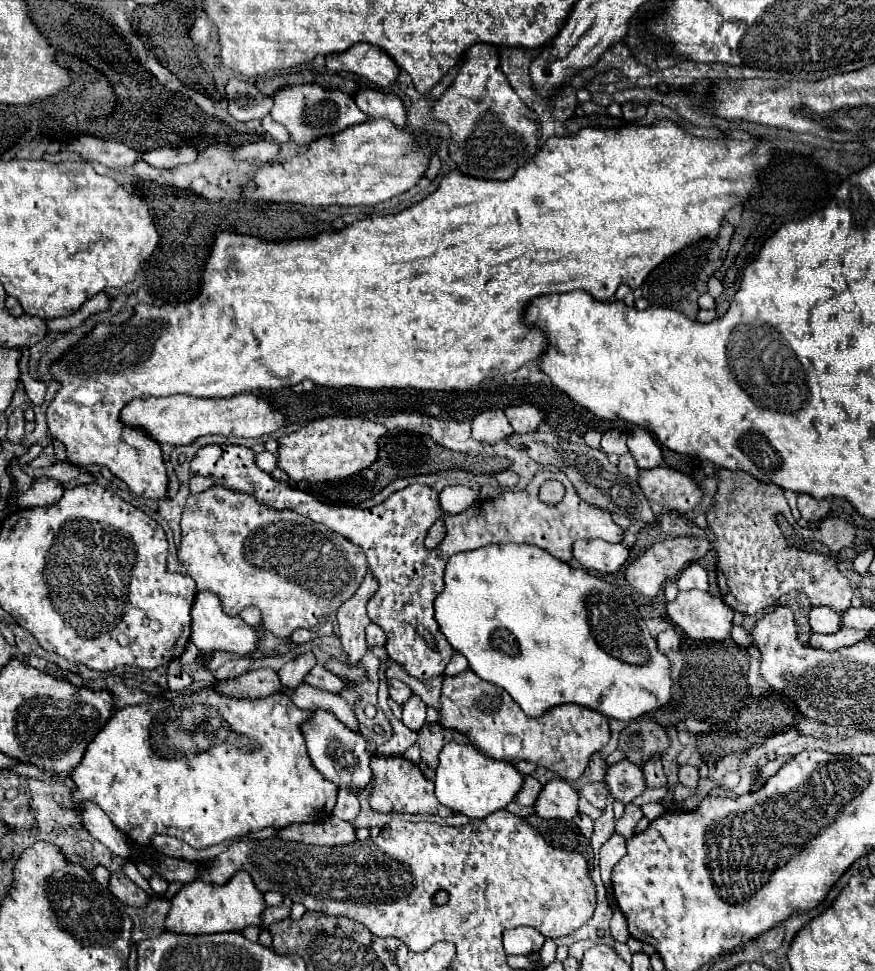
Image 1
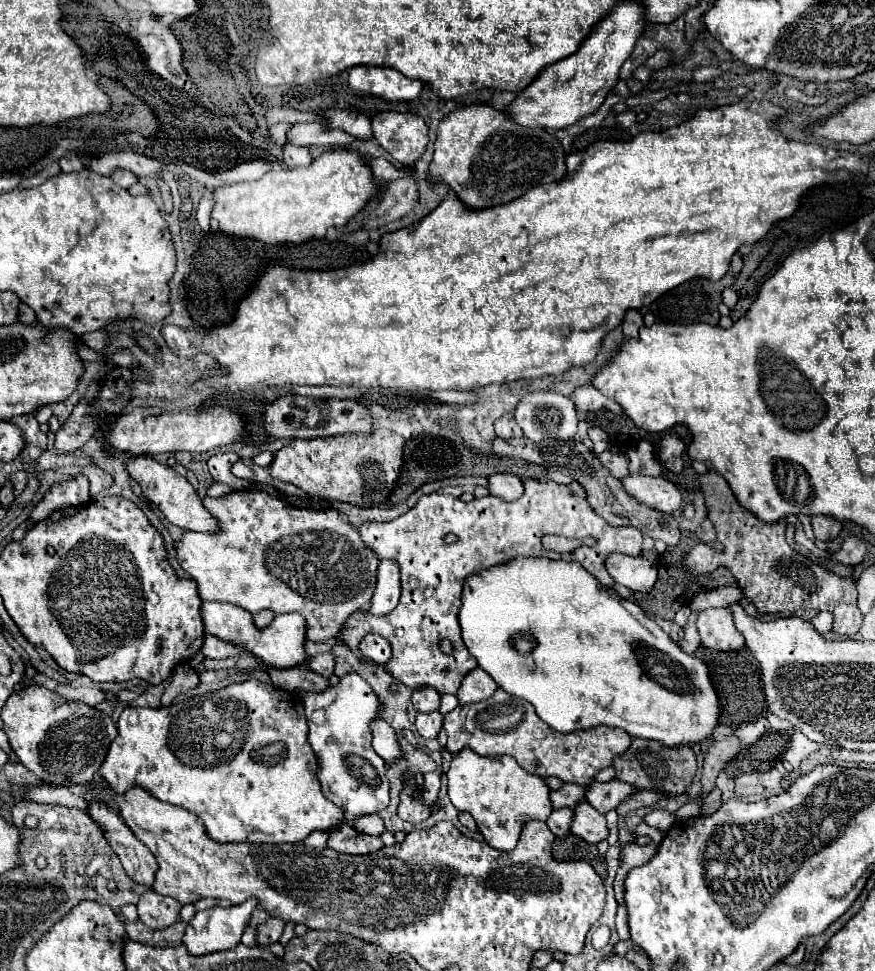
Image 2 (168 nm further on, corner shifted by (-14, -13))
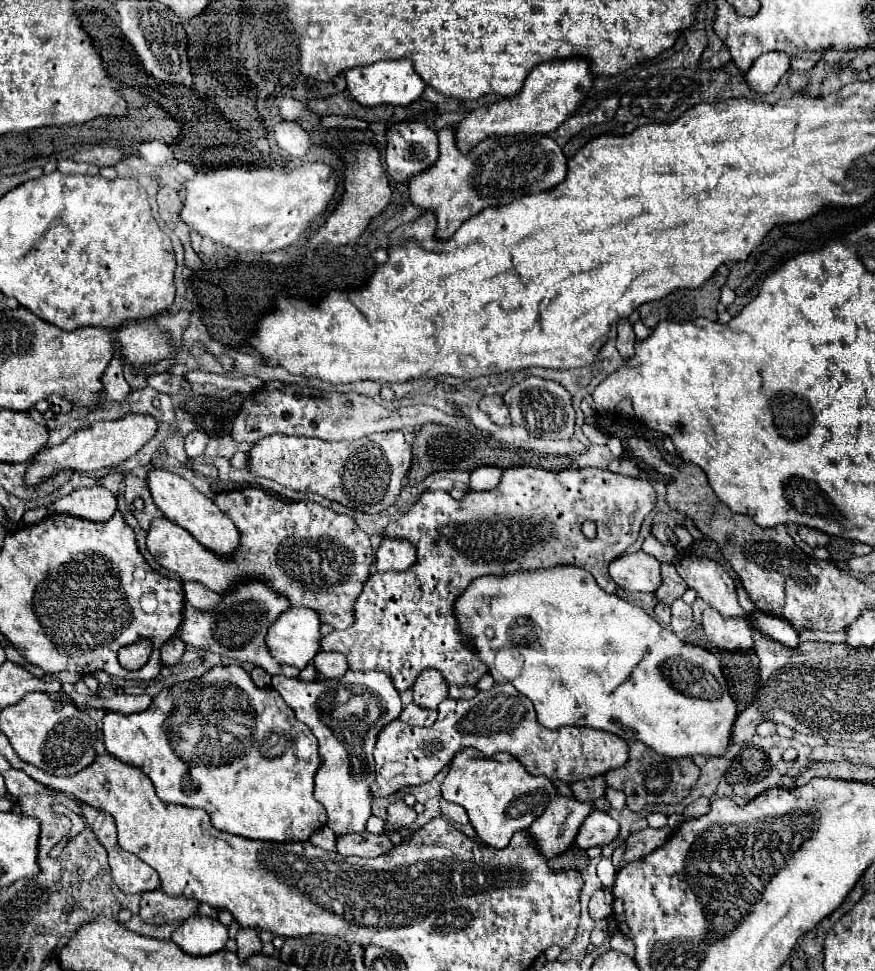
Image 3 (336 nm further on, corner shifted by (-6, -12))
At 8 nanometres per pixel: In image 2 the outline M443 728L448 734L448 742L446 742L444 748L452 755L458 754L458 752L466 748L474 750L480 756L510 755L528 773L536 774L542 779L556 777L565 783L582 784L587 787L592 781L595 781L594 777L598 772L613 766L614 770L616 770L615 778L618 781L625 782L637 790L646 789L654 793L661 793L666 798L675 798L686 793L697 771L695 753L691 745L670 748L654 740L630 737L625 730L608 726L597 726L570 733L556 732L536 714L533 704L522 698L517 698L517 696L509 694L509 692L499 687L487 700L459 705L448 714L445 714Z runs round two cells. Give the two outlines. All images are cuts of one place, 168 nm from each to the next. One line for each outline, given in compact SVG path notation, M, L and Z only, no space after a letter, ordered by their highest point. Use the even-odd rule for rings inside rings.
M499 687L487 700L459 705L445 714L443 728L448 734L444 748L452 755L466 748L480 756L510 755L528 773L542 779L556 777L565 783L587 787L595 781L598 772L612 766L615 757L628 751L633 739L625 730L608 726L570 733L556 732L536 714L533 704Z
M633 738L628 751L614 758L612 764L618 781L625 782L637 790L650 790L661 793L666 798L682 796L692 784L697 771L695 753L691 745L675 748L663 746L662 743L644 738Z

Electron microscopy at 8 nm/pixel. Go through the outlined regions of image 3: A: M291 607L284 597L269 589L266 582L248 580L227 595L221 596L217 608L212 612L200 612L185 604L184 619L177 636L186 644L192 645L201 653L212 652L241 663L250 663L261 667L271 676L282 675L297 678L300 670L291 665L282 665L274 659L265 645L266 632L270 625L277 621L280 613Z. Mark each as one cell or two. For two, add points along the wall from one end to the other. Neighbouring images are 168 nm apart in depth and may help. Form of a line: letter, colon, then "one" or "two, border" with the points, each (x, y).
A: one

